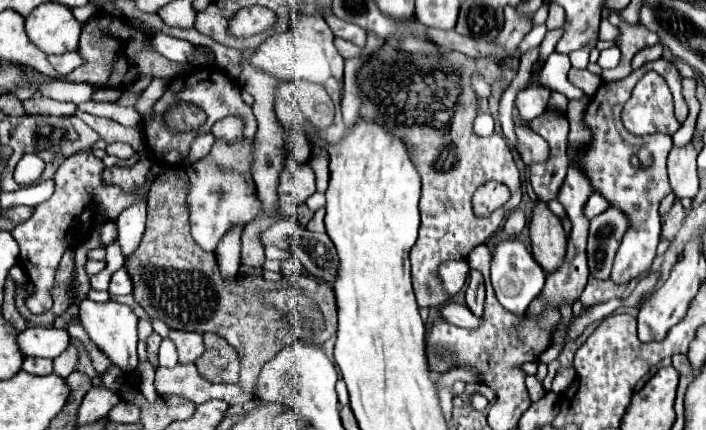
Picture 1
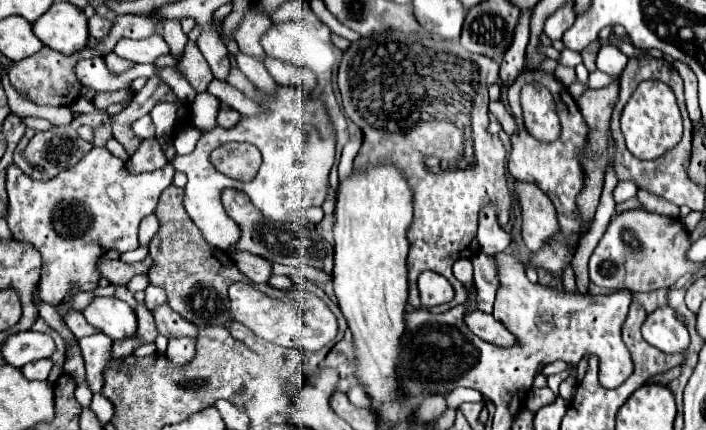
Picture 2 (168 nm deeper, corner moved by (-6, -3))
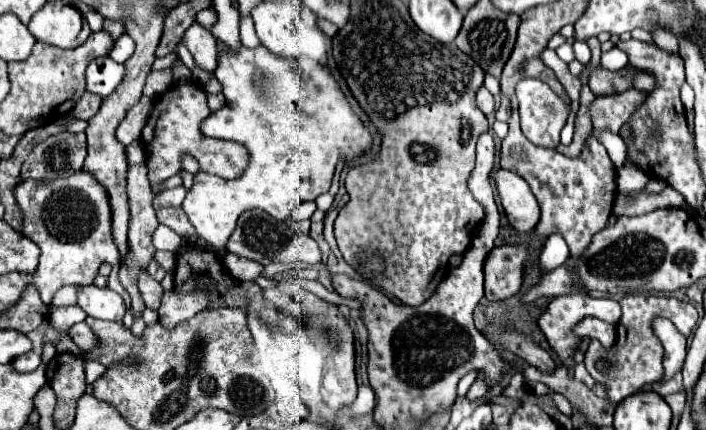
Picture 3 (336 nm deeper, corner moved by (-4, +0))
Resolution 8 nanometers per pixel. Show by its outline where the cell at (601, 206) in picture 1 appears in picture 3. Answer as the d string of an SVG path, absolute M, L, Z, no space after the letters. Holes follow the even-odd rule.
M621 167L617 169L617 189L643 189L647 185L649 177L645 173L641 173L641 169L635 167Z

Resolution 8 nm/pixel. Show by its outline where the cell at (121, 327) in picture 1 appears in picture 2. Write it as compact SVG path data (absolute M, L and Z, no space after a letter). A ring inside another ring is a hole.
M115 296L95 298L83 316L91 326L101 330L111 340L125 340L137 332L137 316L131 306Z

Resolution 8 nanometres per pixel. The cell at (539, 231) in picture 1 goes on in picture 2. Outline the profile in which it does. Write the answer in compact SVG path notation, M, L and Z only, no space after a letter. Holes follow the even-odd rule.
M517 182L517 196L523 210L523 240L531 252L539 252L559 232L553 202L541 188L527 182Z

